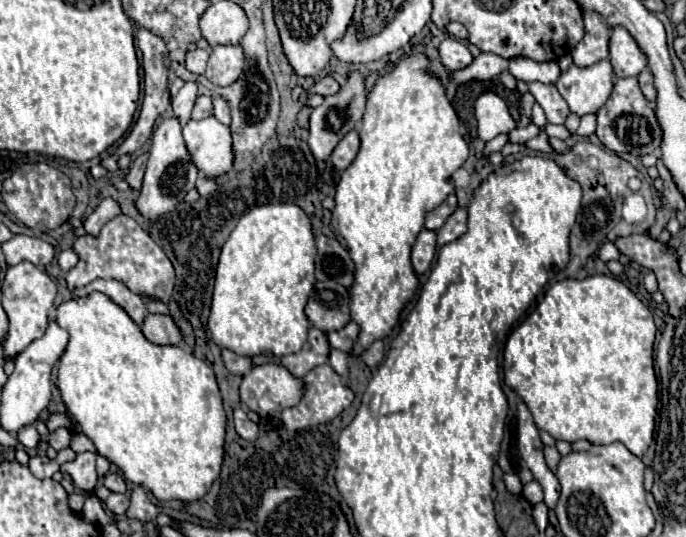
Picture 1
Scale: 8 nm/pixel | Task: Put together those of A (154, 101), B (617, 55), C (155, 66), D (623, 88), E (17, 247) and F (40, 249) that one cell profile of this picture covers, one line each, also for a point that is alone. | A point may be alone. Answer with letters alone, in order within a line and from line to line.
A C
B
D
E F

